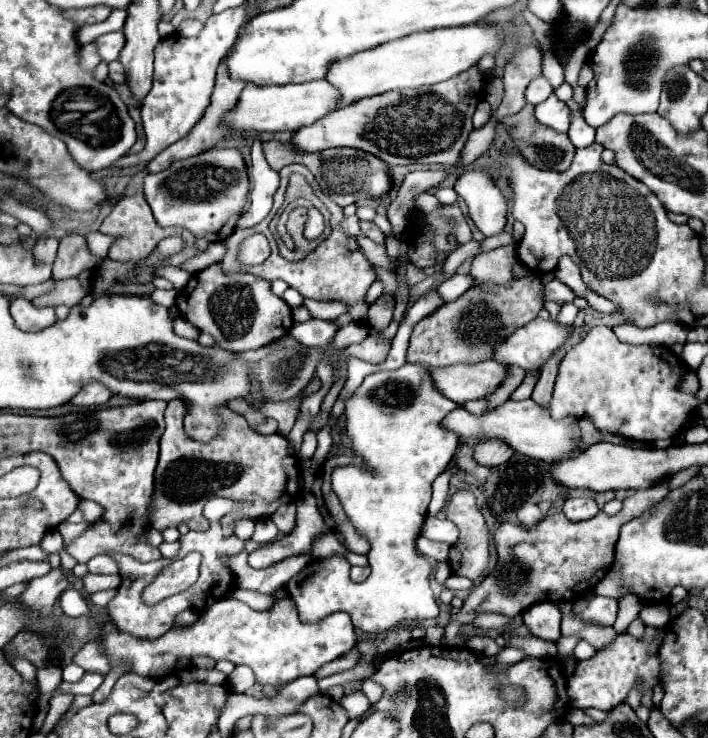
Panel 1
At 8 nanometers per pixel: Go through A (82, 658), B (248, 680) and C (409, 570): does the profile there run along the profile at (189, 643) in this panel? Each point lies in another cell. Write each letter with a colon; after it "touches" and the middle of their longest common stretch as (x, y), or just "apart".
A: touches (105, 651)
B: touches (251, 669)
C: touches (320, 617)

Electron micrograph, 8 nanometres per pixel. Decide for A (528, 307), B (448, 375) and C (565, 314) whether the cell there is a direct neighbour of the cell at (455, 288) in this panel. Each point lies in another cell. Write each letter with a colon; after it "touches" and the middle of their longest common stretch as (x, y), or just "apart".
A: touches (461, 294)
B: apart
C: apart

